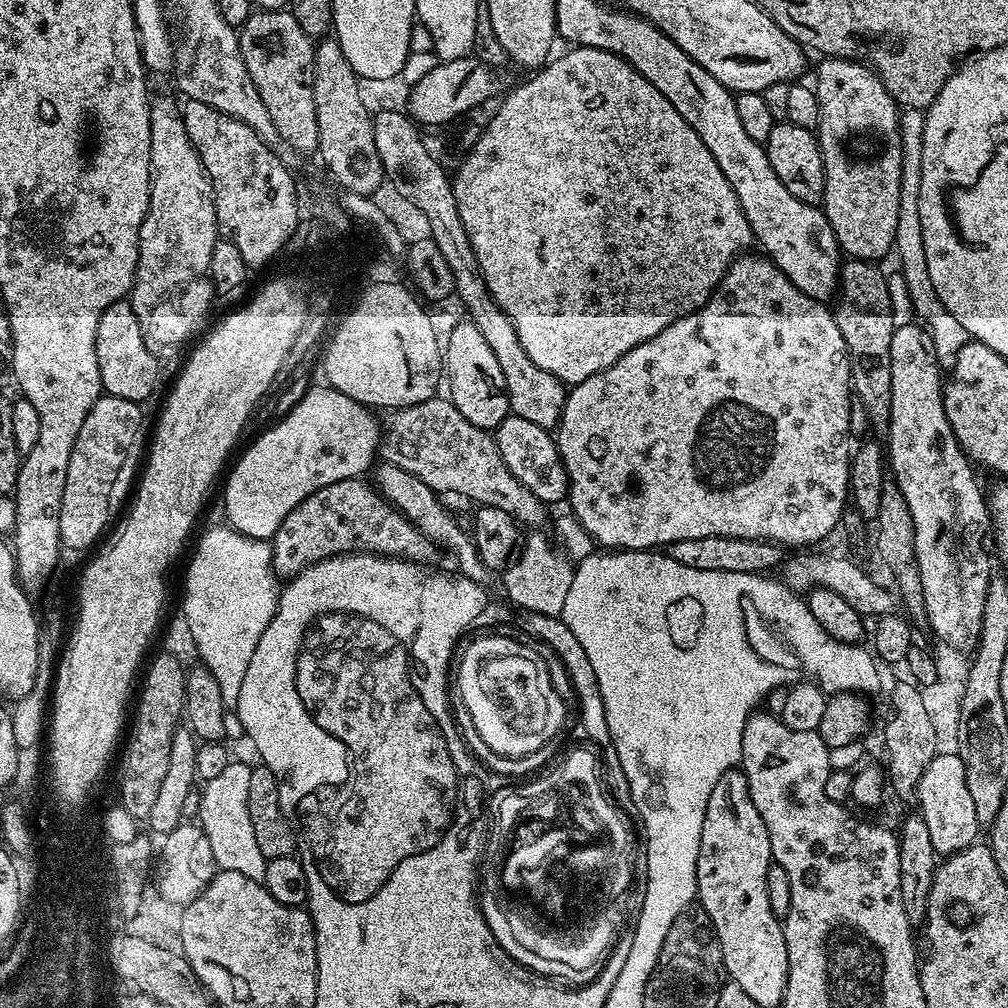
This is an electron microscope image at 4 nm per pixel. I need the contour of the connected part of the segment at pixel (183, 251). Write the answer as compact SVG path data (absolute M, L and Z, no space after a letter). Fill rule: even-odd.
M160 96L151 105L152 189L148 213L140 227L140 257L130 303L134 314L138 314L146 346L157 358L165 358L174 355L183 344L191 345L205 331L204 323L214 301L208 267L218 229L212 182L186 134L178 104L168 96Z

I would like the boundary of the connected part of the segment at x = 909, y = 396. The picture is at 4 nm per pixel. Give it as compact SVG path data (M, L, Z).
M913 322L908 325L896 327L894 338L890 338L890 422L886 433L886 456L890 461L890 472L894 475L894 483L902 490L902 498L906 498L910 518L914 522L914 550L916 551L916 561L918 570L922 578L922 594L924 595L924 609L928 615L928 628L936 631L939 639L952 647L963 650L975 649L979 642L980 631L982 630L983 607L986 601L987 587L990 584L994 567L988 561L988 548L984 545L984 535L990 532L990 517L988 514L988 502L985 493L980 493L980 484L976 481L976 476L972 473L974 464L969 459L967 453L960 448L959 440L955 437L954 430L951 429L944 409L944 387L945 381L940 380L940 360L941 357L934 350L934 342L930 334L919 323Z

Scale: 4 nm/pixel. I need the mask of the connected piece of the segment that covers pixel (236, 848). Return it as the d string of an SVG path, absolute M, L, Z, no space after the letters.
M229 762L218 778L213 778L203 785L204 793L200 796L200 819L198 824L204 830L206 838L210 840L210 850L217 869L234 874L246 874L246 878L263 881L268 861L265 860L262 850L258 850L258 841L254 838L254 825L250 822L250 774L253 765L236 764Z

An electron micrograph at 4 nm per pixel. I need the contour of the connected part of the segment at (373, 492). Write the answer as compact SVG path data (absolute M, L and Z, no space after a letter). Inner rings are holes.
M367 479L343 480L322 486L310 498L298 502L278 526L270 541L272 570L280 578L297 576L302 570L326 558L346 556L350 552L373 552L431 565L438 549L427 540L399 510Z

